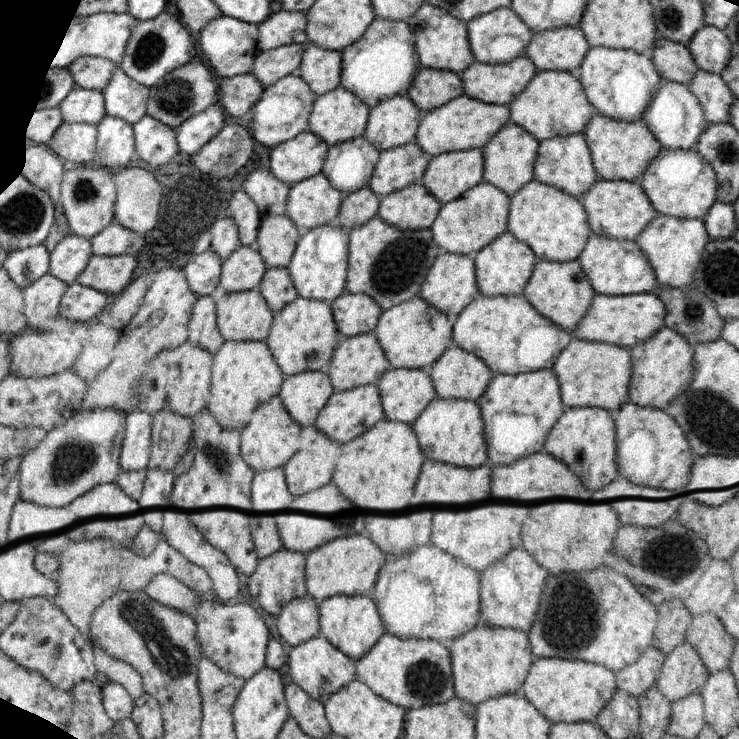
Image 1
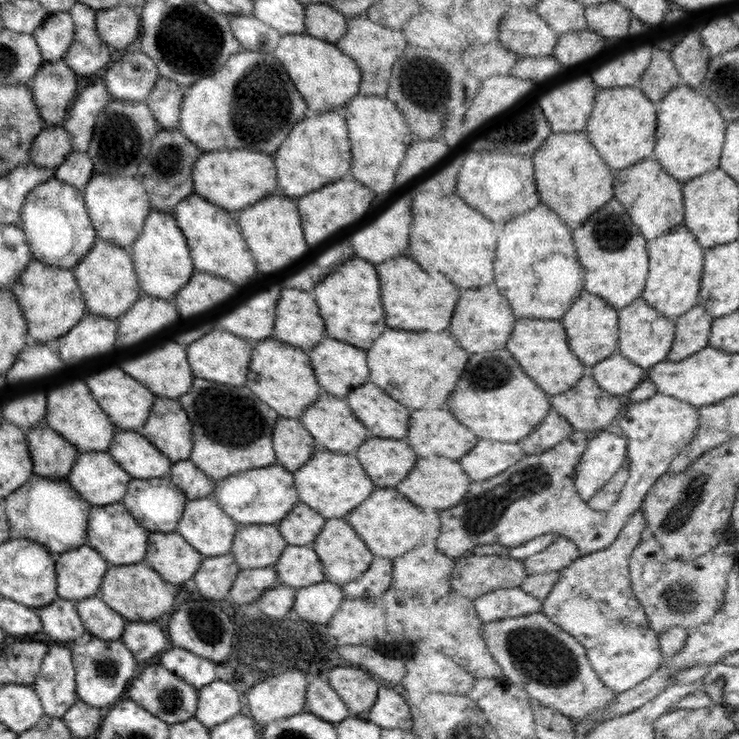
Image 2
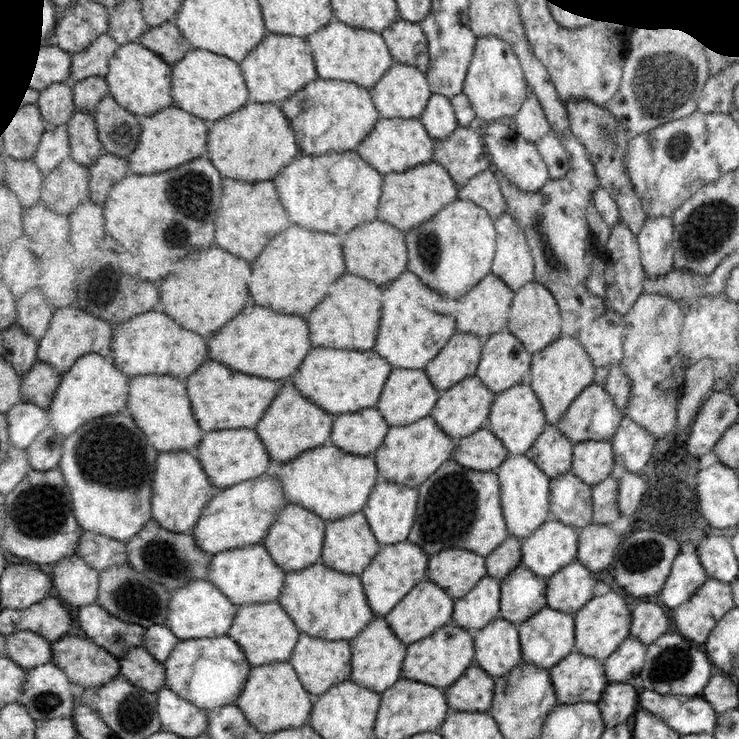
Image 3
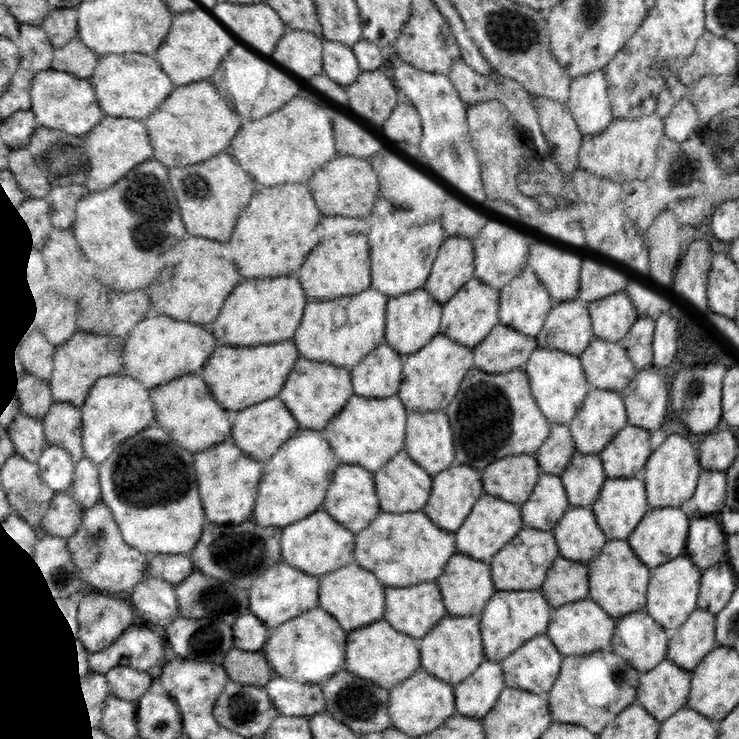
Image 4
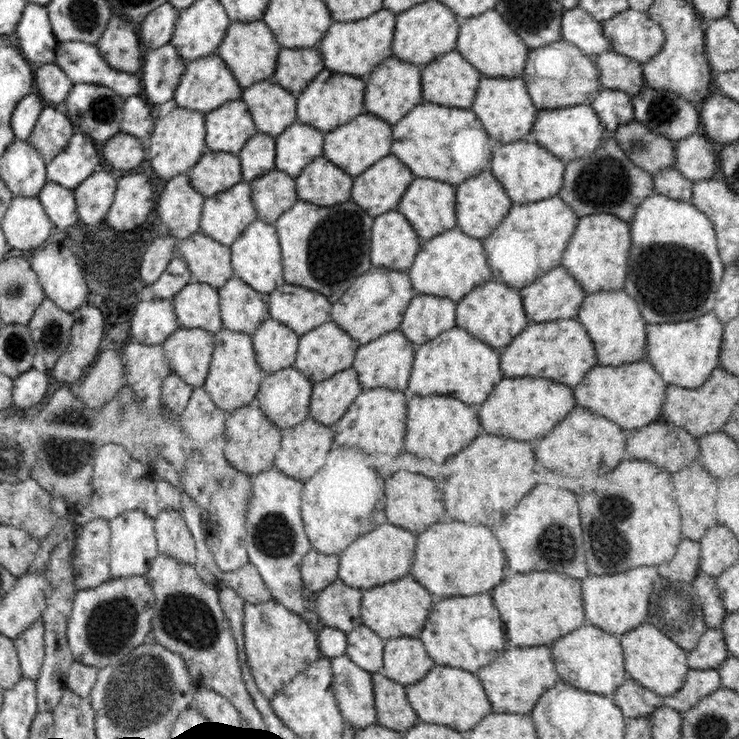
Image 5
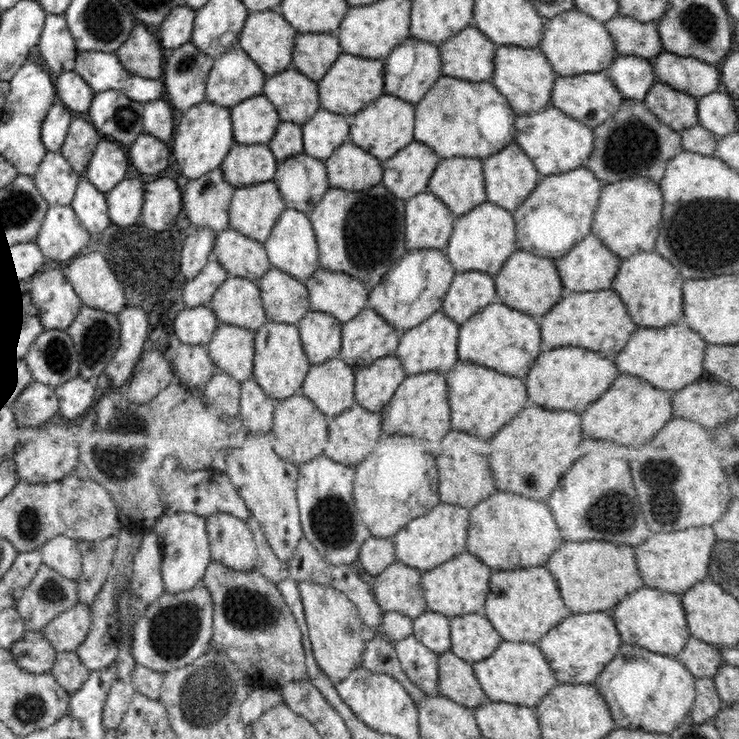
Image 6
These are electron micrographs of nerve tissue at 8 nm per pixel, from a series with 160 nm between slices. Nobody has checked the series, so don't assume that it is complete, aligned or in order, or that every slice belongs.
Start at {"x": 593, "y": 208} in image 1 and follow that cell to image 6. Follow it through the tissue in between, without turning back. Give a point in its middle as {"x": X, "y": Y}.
{"x": 525, "y": 78}

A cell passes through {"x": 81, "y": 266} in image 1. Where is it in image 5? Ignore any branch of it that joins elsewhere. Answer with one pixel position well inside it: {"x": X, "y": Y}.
{"x": 12, "y": 351}

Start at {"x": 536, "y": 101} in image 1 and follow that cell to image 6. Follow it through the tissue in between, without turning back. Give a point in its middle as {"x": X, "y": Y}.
{"x": 440, "y": 10}

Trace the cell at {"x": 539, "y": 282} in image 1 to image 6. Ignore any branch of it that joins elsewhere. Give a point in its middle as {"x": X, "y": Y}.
{"x": 510, "y": 176}

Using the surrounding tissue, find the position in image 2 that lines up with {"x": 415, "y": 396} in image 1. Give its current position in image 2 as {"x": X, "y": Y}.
{"x": 342, "y": 354}

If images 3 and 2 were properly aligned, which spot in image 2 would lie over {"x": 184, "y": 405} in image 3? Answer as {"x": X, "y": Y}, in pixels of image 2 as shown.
{"x": 318, "y": 182}

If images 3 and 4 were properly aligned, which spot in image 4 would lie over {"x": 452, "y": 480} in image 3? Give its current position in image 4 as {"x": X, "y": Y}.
{"x": 476, "y": 387}

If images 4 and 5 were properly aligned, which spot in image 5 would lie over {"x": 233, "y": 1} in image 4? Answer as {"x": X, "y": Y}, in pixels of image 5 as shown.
{"x": 455, "y": 733}

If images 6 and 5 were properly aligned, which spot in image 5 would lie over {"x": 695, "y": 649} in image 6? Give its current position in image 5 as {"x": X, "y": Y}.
{"x": 626, "y": 683}

